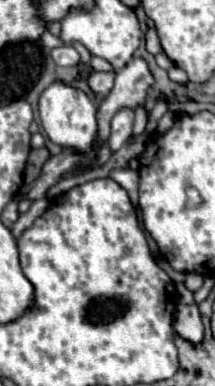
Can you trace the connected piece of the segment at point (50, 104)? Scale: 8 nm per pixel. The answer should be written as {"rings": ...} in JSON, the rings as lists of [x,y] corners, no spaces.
{"rings":[[[54,82],[42,92],[38,110],[40,110],[40,124],[46,132],[46,136],[54,144],[58,144],[62,148],[70,148],[74,152],[92,150],[96,134],[98,134],[96,106],[82,90],[76,90],[68,84],[62,84],[62,82]]]}

